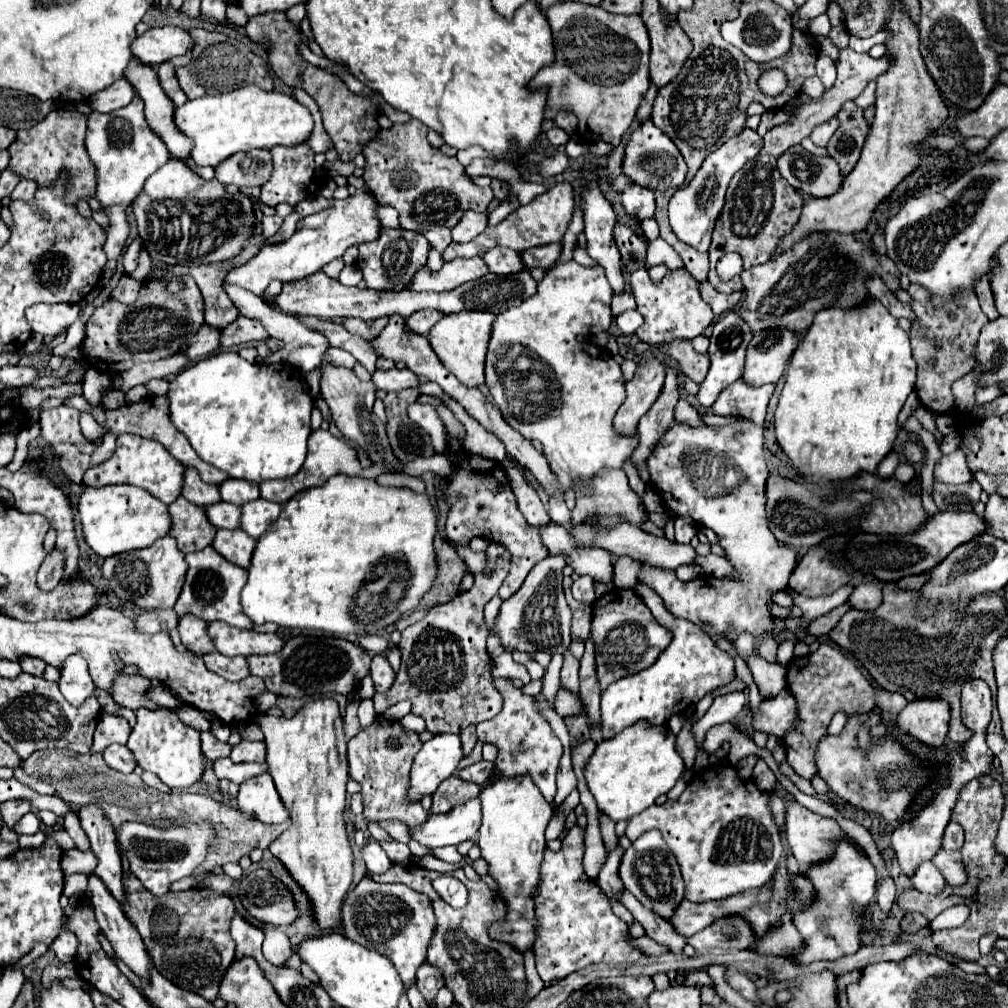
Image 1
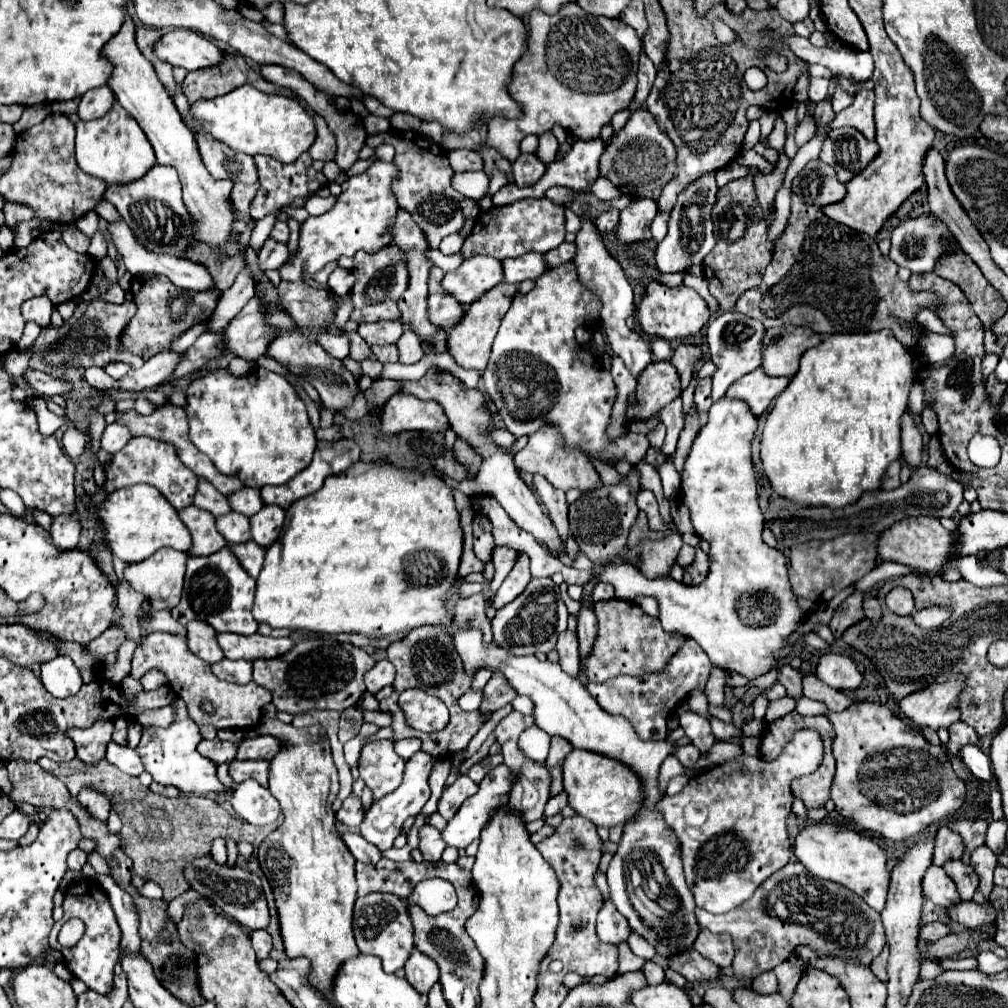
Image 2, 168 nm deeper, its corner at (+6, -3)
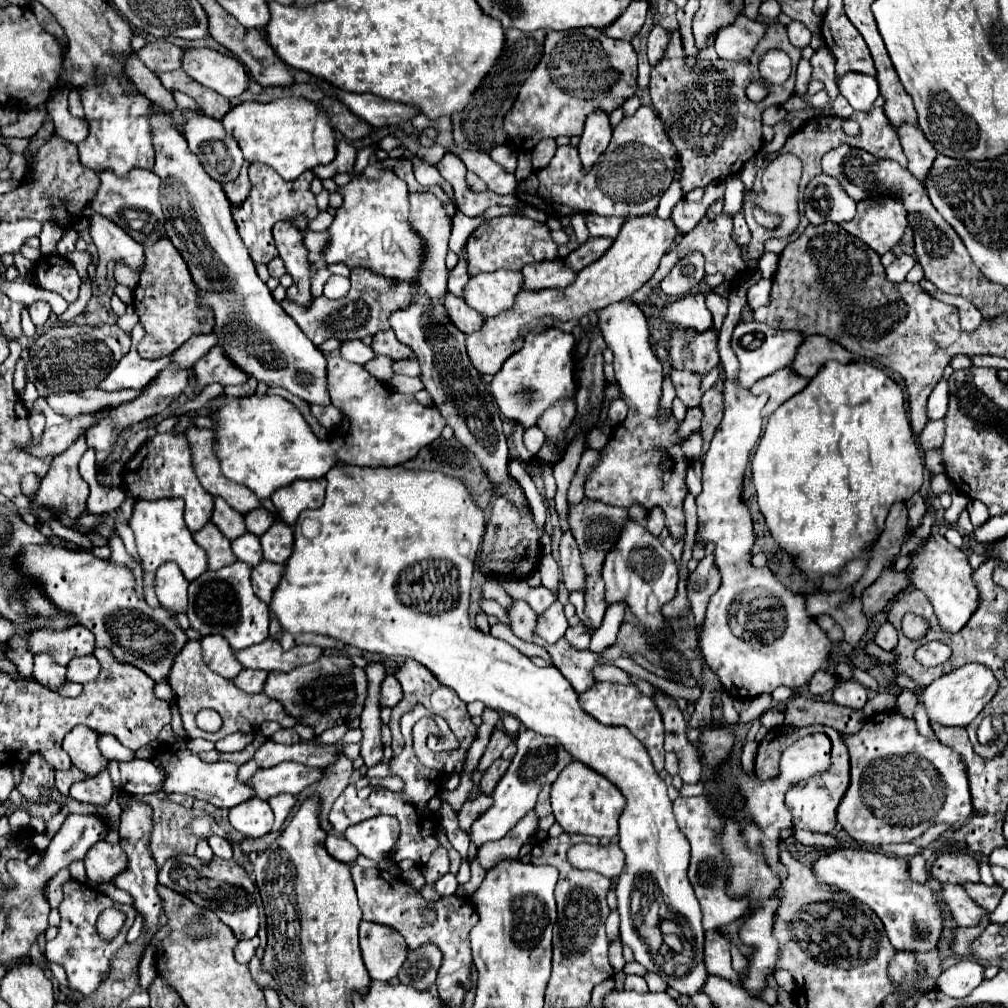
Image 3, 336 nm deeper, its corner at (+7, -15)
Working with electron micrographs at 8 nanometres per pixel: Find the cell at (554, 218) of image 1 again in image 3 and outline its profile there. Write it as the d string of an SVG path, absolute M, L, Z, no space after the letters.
M509 215L509 217L493 217L479 225L467 239L467 261L469 275L477 275L481 271L497 271L511 269L521 271L523 265L533 261L551 261L557 259L557 243L551 239L551 229L547 223L533 221L527 215Z

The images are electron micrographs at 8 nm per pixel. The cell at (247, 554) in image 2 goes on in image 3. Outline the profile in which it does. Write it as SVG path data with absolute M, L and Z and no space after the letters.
M261 561L259 565L253 567L251 571L251 583L253 583L253 591L255 595L269 603L271 601L271 593L275 589L275 585L279 583L283 575L283 565L279 563L271 563L271 561Z

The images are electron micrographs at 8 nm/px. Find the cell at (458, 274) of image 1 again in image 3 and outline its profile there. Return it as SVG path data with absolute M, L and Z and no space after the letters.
M499 269L495 273L479 273L475 277L469 279L469 283L463 289L463 299L469 303L471 309L479 311L479 315L483 317L493 317L505 309L509 309L513 305L515 295L521 291L521 273L515 271L507 271L507 269Z

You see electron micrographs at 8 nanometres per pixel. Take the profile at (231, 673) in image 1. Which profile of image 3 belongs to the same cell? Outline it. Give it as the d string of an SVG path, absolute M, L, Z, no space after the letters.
M243 669L243 671L233 679L233 683L235 683L235 687L239 687L241 691L247 691L247 693L261 693L265 679L267 679L267 671Z

